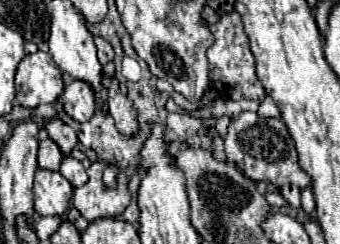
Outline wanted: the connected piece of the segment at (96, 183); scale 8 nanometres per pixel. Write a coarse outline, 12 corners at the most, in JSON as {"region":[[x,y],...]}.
{"region":[[105,162],[87,168],[89,182],[73,206],[89,222],[121,214],[131,200],[127,178],[115,190],[101,180]]}

